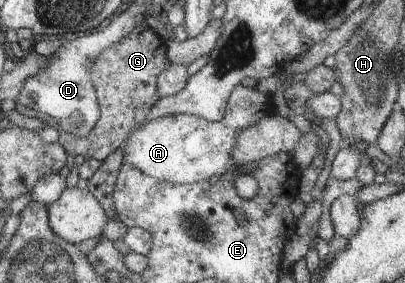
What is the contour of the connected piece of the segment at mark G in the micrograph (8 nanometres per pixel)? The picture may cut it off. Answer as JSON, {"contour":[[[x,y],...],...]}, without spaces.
{"contour":[[[145,19],[126,37],[106,48],[93,62],[91,81],[99,103],[96,125],[83,136],[60,133],[59,142],[68,154],[83,155],[104,161],[112,152],[122,147],[137,129],[149,120],[149,113],[162,99],[158,89],[158,77],[168,67],[167,51],[159,35],[145,25]]]}

